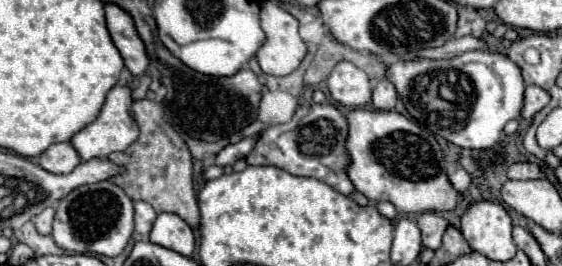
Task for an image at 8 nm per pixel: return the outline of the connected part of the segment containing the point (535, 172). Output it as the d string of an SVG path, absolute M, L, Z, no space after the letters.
M515 163L507 171L509 179L541 179L543 171L535 163Z

